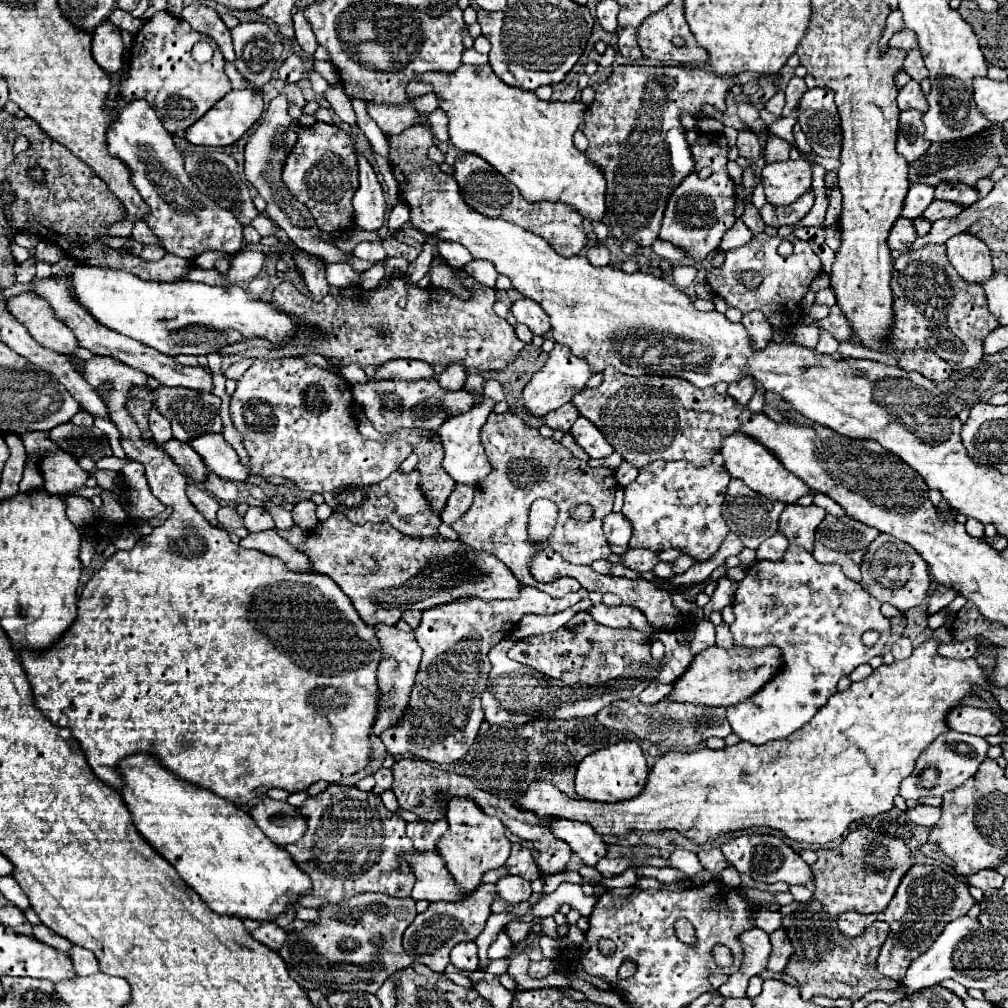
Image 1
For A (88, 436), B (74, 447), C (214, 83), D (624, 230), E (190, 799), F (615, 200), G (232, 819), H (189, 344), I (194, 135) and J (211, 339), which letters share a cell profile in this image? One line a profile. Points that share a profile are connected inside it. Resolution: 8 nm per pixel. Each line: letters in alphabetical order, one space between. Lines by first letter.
A B
C
D F
E G
H J
I

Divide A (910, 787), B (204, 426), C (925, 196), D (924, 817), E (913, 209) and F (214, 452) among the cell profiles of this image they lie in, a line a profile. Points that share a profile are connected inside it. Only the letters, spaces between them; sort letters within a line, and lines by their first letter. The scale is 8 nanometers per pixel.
A
B
C E
D
F

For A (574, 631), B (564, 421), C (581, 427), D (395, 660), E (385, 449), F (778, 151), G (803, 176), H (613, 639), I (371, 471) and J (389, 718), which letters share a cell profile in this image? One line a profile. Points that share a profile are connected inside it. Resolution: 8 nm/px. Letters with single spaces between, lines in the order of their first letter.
A H
B
C
D J
E I
F
G

